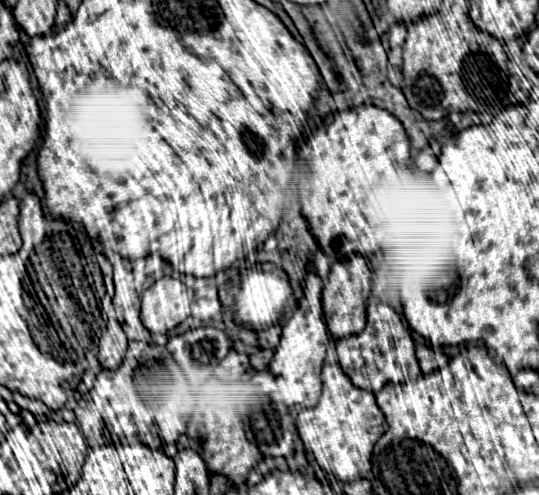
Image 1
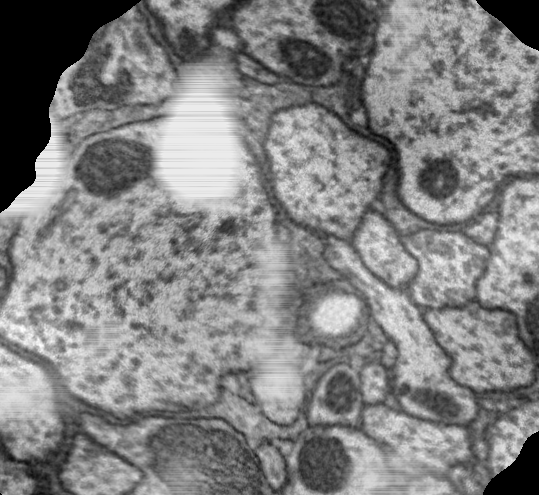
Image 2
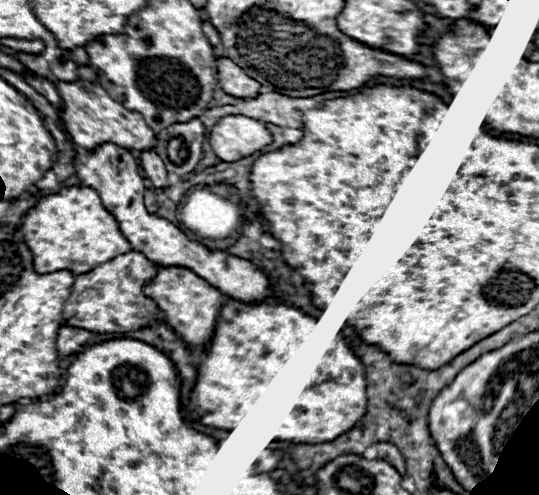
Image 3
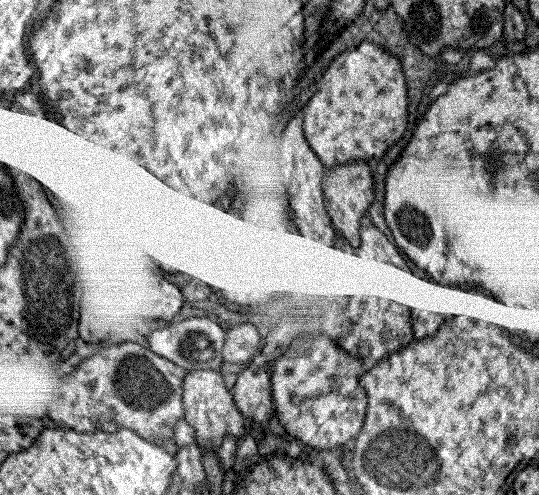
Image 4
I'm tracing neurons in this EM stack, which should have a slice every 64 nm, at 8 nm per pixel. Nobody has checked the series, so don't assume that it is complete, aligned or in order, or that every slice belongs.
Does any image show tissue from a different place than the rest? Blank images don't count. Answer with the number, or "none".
none

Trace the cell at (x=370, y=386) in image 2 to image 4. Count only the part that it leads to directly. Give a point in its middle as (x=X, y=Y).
(x=242, y=342)

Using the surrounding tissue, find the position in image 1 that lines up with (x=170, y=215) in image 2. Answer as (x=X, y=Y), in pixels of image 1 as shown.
(x=195, y=81)

